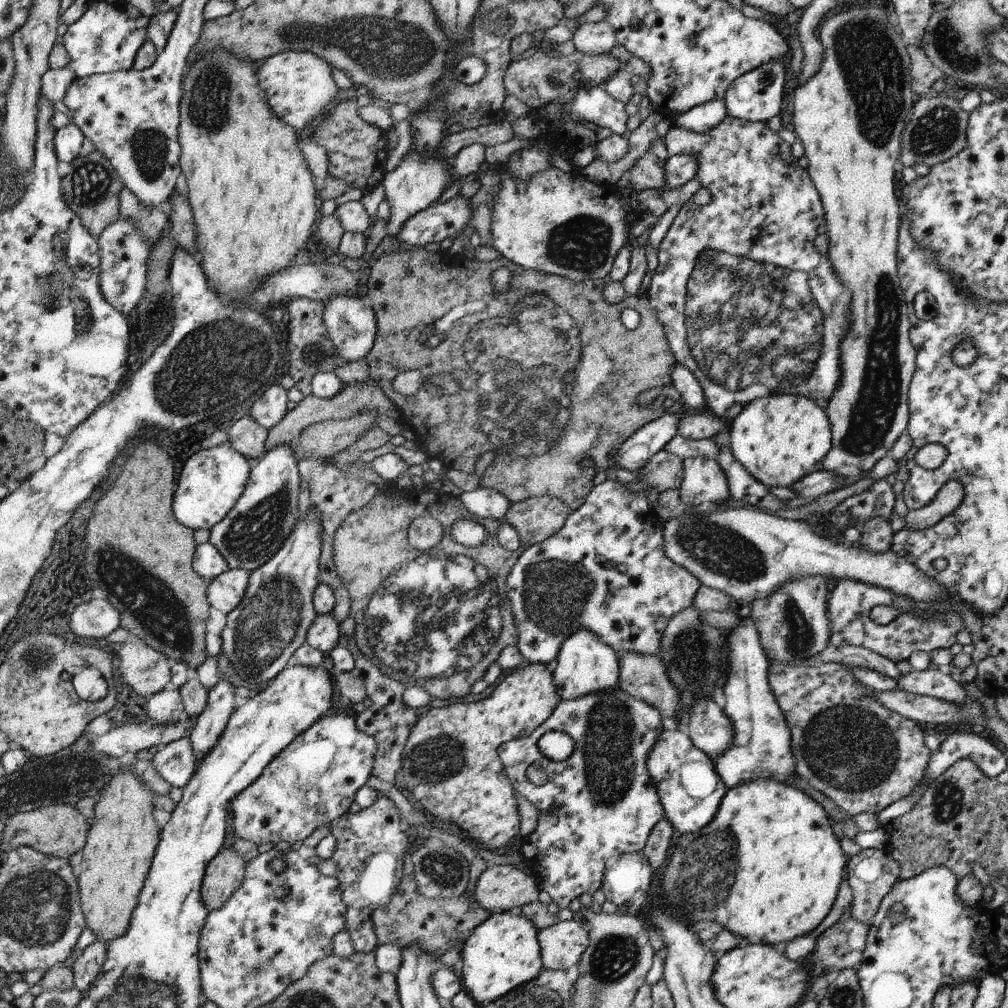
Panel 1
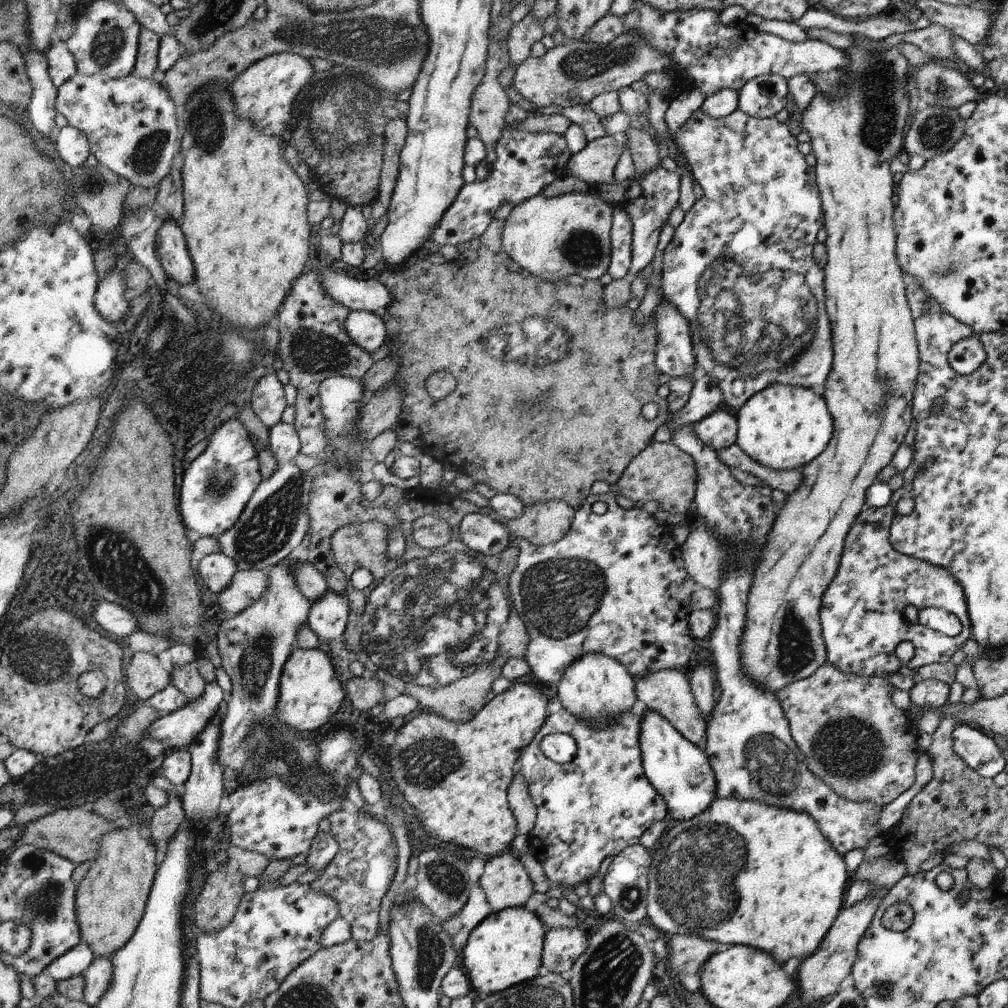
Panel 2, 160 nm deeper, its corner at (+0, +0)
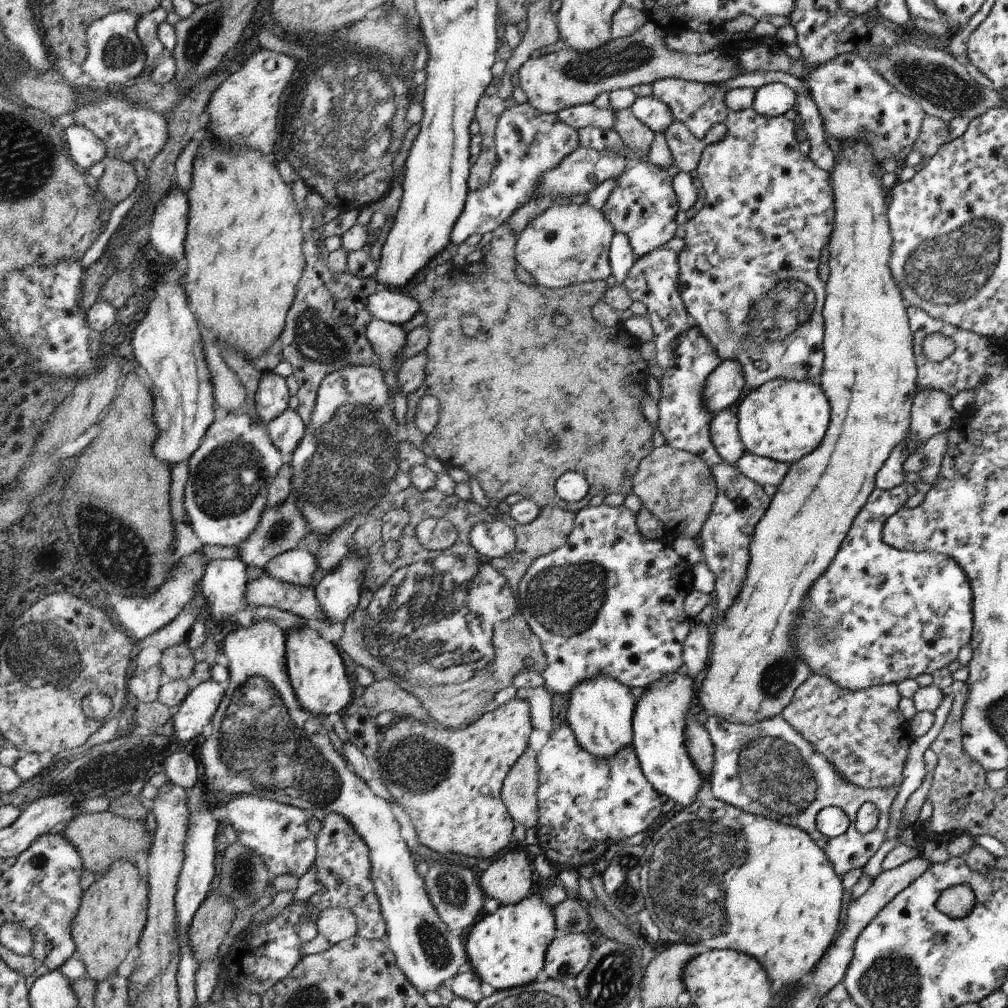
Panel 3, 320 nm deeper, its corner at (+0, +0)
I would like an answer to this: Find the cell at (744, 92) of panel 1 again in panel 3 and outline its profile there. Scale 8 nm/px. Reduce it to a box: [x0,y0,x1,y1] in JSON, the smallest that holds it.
[753,83,798,118]

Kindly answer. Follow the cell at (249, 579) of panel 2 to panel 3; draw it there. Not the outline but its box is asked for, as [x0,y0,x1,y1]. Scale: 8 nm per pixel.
[245,575,330,623]

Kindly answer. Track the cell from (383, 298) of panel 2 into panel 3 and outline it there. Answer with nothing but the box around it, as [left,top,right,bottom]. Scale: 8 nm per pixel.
[367,287,421,325]

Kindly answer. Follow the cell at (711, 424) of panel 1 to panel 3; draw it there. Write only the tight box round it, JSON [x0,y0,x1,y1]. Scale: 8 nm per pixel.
[711,410,746,465]

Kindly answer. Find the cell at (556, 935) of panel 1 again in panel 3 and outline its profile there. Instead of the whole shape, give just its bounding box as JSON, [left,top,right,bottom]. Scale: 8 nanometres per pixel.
[544,933,592,986]

